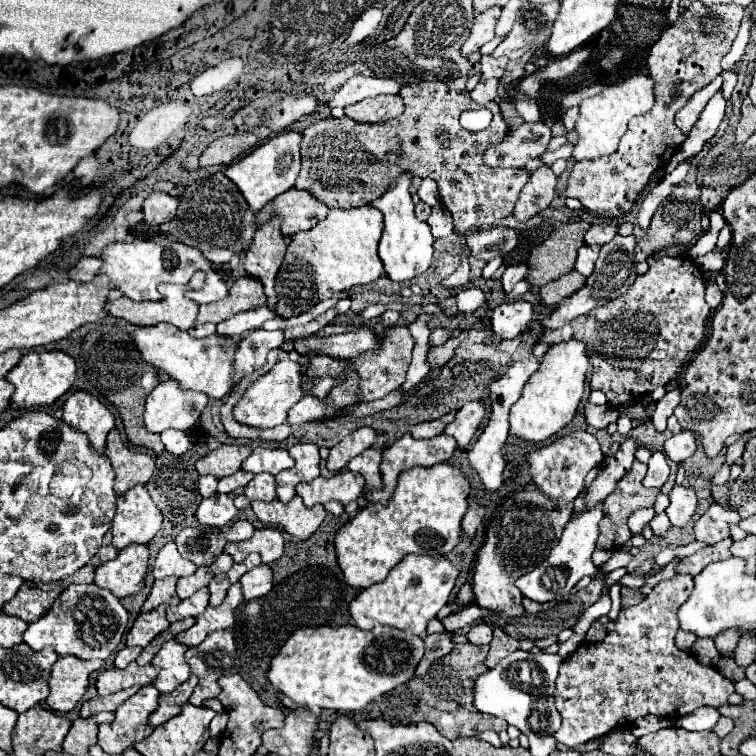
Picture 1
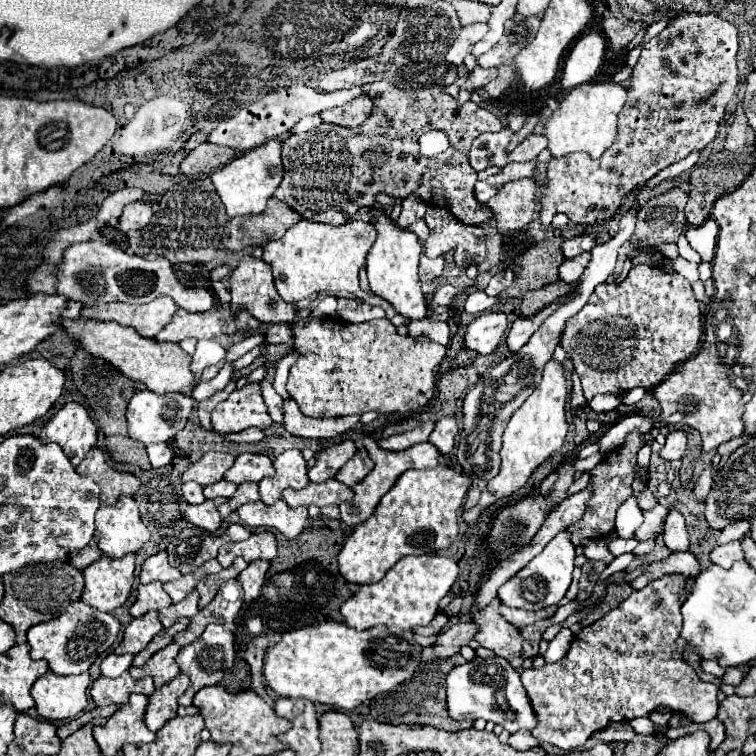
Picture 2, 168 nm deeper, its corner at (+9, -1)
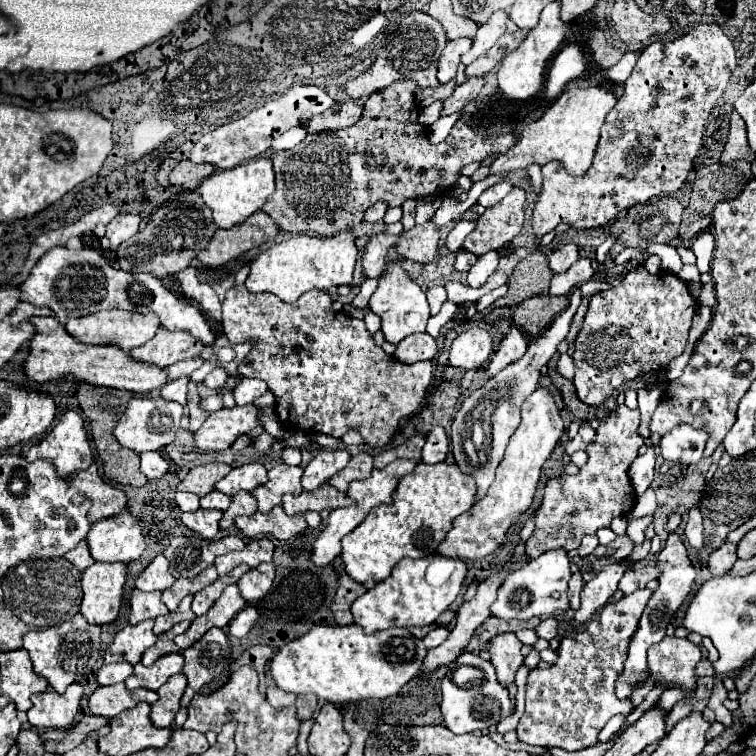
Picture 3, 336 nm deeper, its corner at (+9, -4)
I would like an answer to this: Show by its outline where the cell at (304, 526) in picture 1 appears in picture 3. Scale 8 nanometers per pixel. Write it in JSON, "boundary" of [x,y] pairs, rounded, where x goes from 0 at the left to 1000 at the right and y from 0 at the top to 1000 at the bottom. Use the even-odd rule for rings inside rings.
{"boundary":[[[364,671],[358,679],[337,679],[335,684],[313,684],[311,697],[329,713],[343,708],[361,708],[364,713],[382,713],[406,700],[406,689],[398,679],[382,684],[374,671]]]}

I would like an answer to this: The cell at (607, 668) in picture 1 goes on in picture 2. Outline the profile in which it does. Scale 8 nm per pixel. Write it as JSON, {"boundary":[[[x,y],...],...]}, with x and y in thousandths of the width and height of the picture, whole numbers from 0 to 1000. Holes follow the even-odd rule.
{"boundary":[[[882,759],[882,762],[869,765],[866,770],[861,770],[858,775],[853,775],[851,780],[837,783],[829,794],[824,794],[816,804],[811,804],[808,810],[803,810],[795,820],[784,823],[784,825],[776,828],[771,836],[766,836],[766,839],[758,844],[755,857],[753,857],[753,862],[750,862],[747,870],[742,870],[739,876],[731,876],[731,878],[721,878],[718,884],[697,884],[697,886],[689,889],[689,902],[692,902],[692,907],[697,910],[697,921],[700,921],[700,926],[702,926],[702,934],[705,934],[705,939],[708,939],[710,950],[713,950],[710,963],[702,968],[713,981],[726,981],[726,984],[731,984],[731,987],[737,987],[737,989],[742,989],[742,992],[747,992],[747,995],[750,995],[750,992],[761,992],[761,989],[771,987],[774,979],[776,979],[784,968],[803,963],[808,955],[837,952],[837,950],[843,950],[843,947],[858,947],[861,942],[866,942],[866,939],[874,937],[874,934],[880,934],[880,937],[885,937],[885,939],[890,939],[890,942],[906,944],[906,947],[914,950],[917,955],[938,955],[938,952],[948,950],[948,934],[951,934],[951,929],[948,929],[948,915],[951,915],[951,907],[948,907],[948,905],[930,902],[930,899],[922,894],[922,889],[906,878],[903,868],[896,862],[896,854],[893,854],[893,847],[896,847],[898,836],[901,836],[901,794],[898,794],[898,791],[901,791],[901,783],[906,780],[906,775],[909,775],[909,765],[906,765],[903,759]]]}

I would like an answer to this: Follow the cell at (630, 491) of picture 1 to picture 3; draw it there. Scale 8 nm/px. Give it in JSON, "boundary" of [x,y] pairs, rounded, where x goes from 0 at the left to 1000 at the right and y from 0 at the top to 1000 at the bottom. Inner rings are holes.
{"boundary":[[[816,536],[816,541],[790,565],[787,581],[774,594],[779,607],[766,620],[766,626],[729,631],[724,636],[718,663],[708,676],[708,702],[694,718],[700,739],[708,739],[716,731],[731,726],[763,726],[771,708],[787,708],[790,700],[806,697],[811,684],[829,681],[837,673],[840,649],[829,623],[843,604],[845,591],[853,586],[853,581],[843,575],[843,565],[845,544]]]}

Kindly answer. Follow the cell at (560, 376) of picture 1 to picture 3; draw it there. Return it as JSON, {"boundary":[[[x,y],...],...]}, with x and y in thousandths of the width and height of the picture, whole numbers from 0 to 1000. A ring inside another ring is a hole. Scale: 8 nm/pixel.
{"boundary":[[[721,512],[708,515],[705,522],[700,522],[689,538],[689,560],[681,567],[673,591],[668,597],[668,604],[657,618],[657,631],[652,642],[647,644],[644,655],[634,660],[618,679],[602,684],[599,700],[591,705],[589,716],[578,724],[578,731],[589,737],[636,739],[642,734],[649,734],[660,721],[665,721],[676,692],[702,671],[716,618],[734,594],[734,589],[739,586],[742,575],[745,575],[745,557],[731,530],[731,522]]]}

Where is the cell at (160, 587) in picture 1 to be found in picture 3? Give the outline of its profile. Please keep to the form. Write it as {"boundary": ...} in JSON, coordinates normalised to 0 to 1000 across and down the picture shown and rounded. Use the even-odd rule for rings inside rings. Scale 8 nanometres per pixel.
{"boundary":[[[176,779],[173,784],[173,813],[171,813],[171,824],[181,827],[192,819],[205,819],[210,813],[224,811],[224,806],[216,800],[213,795],[213,784],[202,782],[202,784],[189,784],[184,779]]]}

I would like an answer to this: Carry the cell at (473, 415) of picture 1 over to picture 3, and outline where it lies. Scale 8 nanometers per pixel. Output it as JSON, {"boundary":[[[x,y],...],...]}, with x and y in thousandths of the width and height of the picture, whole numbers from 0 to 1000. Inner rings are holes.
{"boundary":[[[573,565],[567,570],[567,575],[562,578],[562,589],[560,589],[560,597],[557,597],[557,610],[565,612],[565,615],[583,612],[583,610],[589,610],[591,594],[594,594],[594,581],[589,575],[589,567],[586,565]]]}

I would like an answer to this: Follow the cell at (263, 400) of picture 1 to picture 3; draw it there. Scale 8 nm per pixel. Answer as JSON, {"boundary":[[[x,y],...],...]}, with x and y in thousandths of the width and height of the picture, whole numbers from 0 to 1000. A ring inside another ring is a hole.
{"boundary":[[[335,533],[324,538],[290,541],[279,546],[258,573],[258,591],[263,594],[263,599],[300,594],[316,575],[329,573],[340,562],[340,538]]]}

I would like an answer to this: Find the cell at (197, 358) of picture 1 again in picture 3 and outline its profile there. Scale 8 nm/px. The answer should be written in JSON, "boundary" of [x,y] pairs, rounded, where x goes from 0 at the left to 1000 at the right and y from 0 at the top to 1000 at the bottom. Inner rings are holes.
{"boundary":[[[38,419],[38,427],[46,430],[46,443],[38,451],[38,470],[28,483],[41,504],[78,504],[94,496],[97,504],[110,504],[126,512],[165,515],[187,522],[210,517],[224,504],[216,488],[205,488],[202,483],[184,483],[181,478],[173,478],[173,472],[168,472],[168,464],[152,462],[152,456],[123,459],[99,451],[91,440],[86,440],[83,430],[73,425],[73,419]]]}

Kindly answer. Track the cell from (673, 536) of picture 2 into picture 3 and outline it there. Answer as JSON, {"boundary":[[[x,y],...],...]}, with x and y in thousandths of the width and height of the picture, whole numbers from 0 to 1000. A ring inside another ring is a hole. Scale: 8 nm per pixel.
{"boundary":[[[885,705],[885,713],[882,713],[882,721],[880,726],[869,734],[869,753],[872,753],[872,776],[864,782],[848,819],[845,819],[845,827],[843,827],[843,835],[837,837],[835,843],[835,851],[832,851],[832,864],[829,864],[829,872],[827,872],[827,885],[824,890],[816,896],[813,901],[813,919],[819,925],[829,925],[835,917],[837,917],[837,909],[848,901],[856,898],[858,893],[858,882],[856,882],[856,858],[866,851],[872,851],[877,843],[880,843],[880,832],[882,832],[882,824],[893,816],[893,811],[898,808],[898,803],[903,800],[906,790],[911,787],[914,782],[914,774],[917,774],[917,766],[919,766],[919,753],[911,742],[911,734],[909,734],[909,724],[903,718],[903,713],[896,708],[896,705]]]}

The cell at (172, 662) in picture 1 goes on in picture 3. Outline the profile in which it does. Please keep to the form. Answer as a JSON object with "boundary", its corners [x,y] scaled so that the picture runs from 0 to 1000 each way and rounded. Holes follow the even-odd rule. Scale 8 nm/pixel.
{"boundary":[[[239,864],[216,866],[200,882],[192,882],[192,880],[181,877],[176,882],[176,890],[168,896],[165,909],[168,911],[192,909],[192,911],[208,914],[226,893],[239,890],[239,888],[242,888],[242,866]]]}

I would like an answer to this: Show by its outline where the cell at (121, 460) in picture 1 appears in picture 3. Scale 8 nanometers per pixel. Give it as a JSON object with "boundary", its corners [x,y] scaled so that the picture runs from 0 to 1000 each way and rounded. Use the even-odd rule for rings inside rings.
{"boundary":[[[123,612],[118,620],[97,626],[89,639],[107,649],[115,660],[120,660],[120,673],[115,679],[115,687],[120,689],[120,694],[126,689],[134,687],[144,687],[157,681],[165,673],[168,657],[160,647],[152,647],[149,642],[144,642],[142,636],[136,636],[136,631],[128,626],[128,615]]]}

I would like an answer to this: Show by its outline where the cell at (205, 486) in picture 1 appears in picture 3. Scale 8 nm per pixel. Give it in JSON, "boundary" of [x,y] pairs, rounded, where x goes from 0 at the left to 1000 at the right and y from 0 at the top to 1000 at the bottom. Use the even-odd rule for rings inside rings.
{"boundary":[[[234,652],[234,668],[239,676],[258,676],[263,673],[263,657],[255,652]]]}

